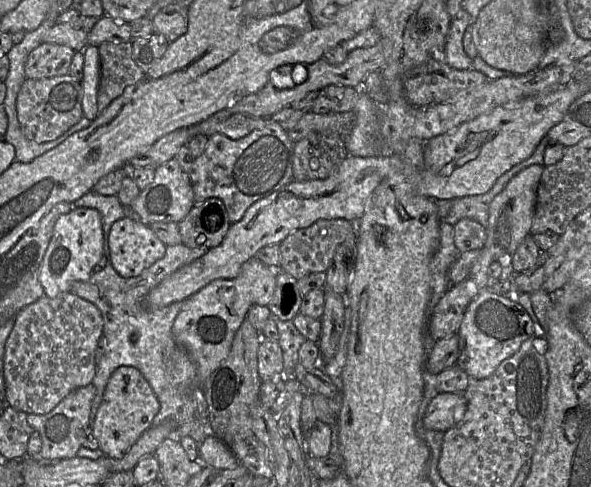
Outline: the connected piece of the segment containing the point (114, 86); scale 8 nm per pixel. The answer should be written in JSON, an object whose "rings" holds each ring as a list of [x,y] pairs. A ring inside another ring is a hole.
{"rings":[[[104,42],[98,46],[100,82],[97,109],[103,112],[124,90],[144,78],[145,72],[133,59],[132,42]]]}

